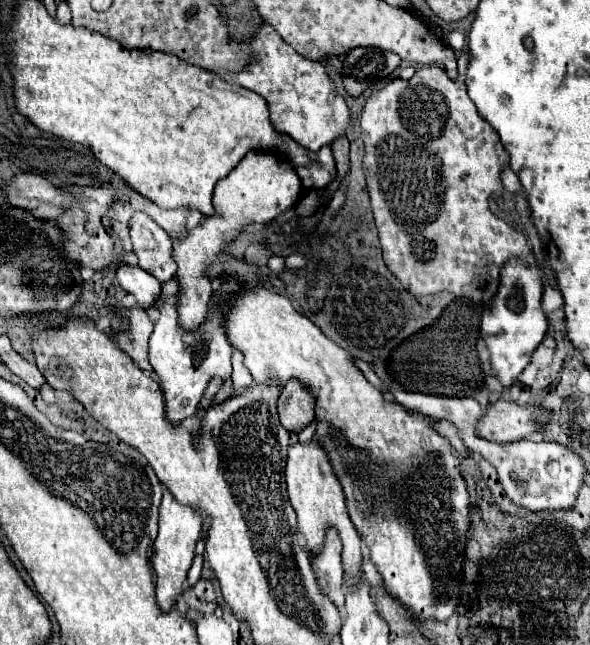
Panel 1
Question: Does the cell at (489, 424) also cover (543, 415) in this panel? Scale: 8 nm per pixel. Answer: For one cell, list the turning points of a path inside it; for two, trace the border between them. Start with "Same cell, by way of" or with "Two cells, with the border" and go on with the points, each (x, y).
Same cell, by way of (514, 416)

